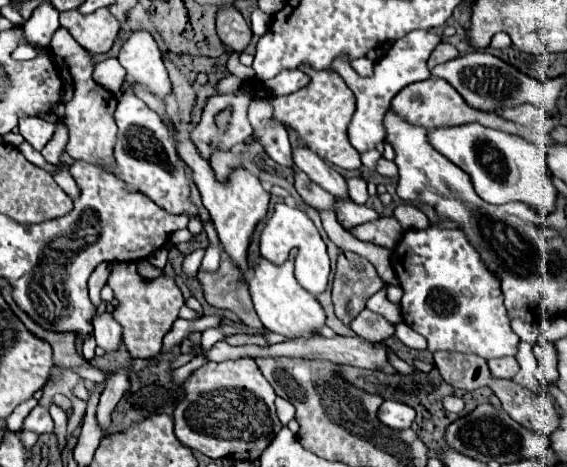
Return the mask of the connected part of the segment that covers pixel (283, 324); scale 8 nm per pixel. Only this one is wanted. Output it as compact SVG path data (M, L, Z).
M260 256L252 266L252 272L248 276L248 286L250 286L250 298L254 302L254 310L266 330L284 336L312 338L316 336L316 330L324 326L326 316L322 312L322 306L316 302L316 298L310 292L306 292L296 282L292 260L286 260L284 264L278 266L278 264L270 264L266 258Z

